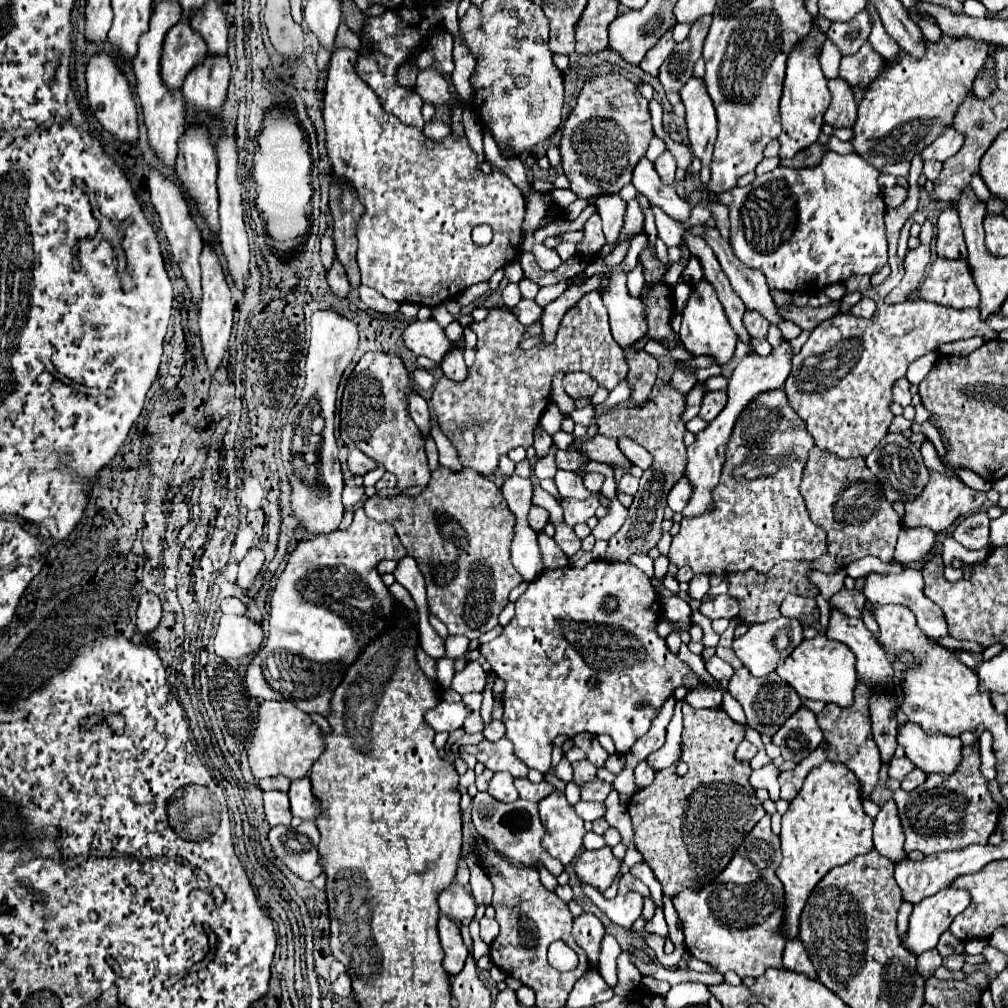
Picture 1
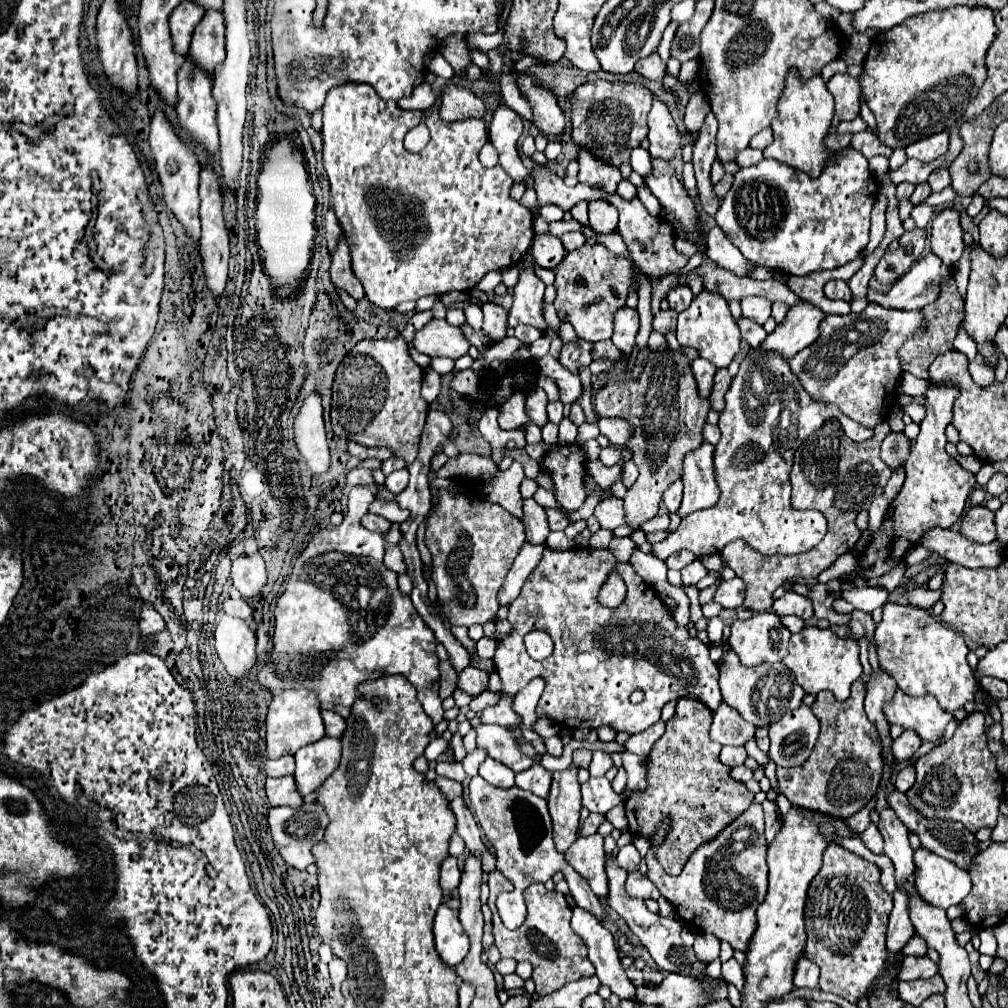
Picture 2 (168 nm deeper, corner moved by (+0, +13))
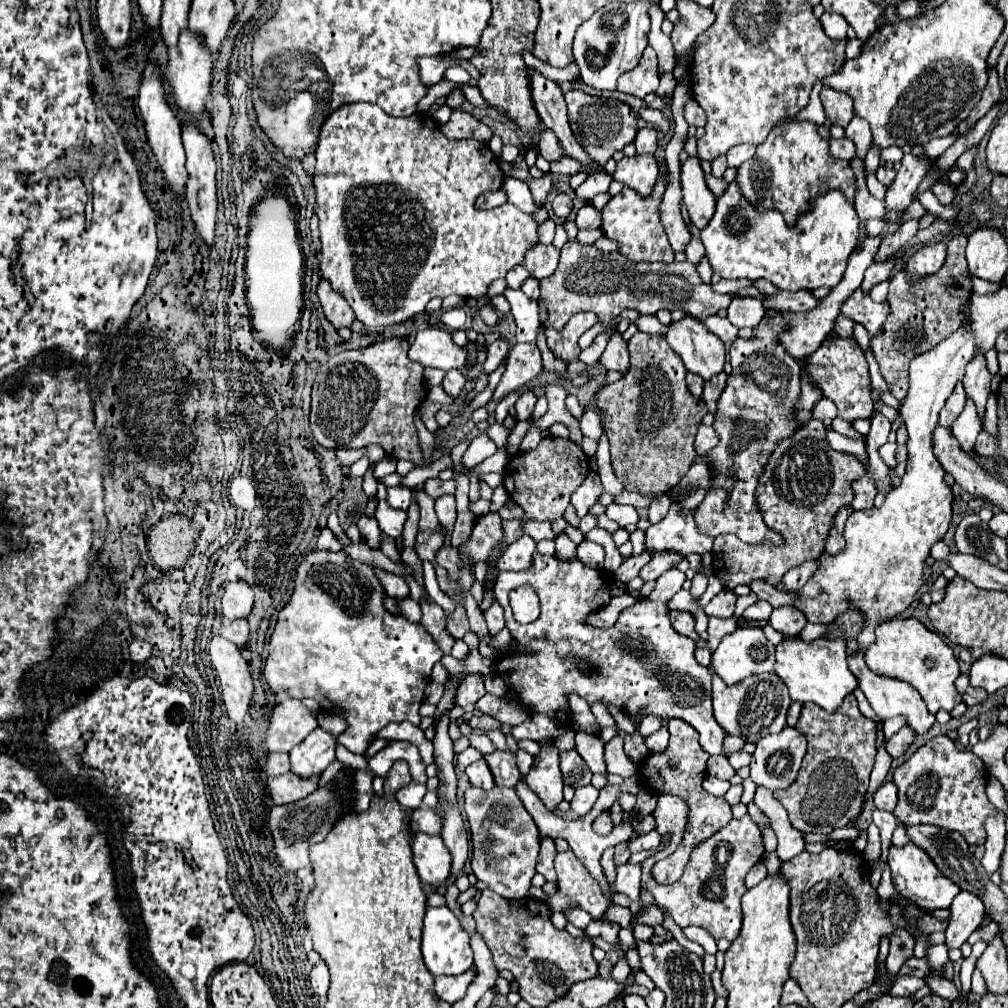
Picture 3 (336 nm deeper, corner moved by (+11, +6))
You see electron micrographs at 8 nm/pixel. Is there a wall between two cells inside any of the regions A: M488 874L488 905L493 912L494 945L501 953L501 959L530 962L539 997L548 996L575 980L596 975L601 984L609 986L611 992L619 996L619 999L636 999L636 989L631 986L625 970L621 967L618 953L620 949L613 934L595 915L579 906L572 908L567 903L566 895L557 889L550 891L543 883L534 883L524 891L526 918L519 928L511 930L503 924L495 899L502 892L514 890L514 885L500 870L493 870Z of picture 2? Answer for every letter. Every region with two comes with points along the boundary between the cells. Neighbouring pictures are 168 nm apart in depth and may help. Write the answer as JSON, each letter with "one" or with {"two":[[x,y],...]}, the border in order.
{"A":{"two":[[571,907],[570,926],[584,944],[587,958],[592,963],[596,974]]}}

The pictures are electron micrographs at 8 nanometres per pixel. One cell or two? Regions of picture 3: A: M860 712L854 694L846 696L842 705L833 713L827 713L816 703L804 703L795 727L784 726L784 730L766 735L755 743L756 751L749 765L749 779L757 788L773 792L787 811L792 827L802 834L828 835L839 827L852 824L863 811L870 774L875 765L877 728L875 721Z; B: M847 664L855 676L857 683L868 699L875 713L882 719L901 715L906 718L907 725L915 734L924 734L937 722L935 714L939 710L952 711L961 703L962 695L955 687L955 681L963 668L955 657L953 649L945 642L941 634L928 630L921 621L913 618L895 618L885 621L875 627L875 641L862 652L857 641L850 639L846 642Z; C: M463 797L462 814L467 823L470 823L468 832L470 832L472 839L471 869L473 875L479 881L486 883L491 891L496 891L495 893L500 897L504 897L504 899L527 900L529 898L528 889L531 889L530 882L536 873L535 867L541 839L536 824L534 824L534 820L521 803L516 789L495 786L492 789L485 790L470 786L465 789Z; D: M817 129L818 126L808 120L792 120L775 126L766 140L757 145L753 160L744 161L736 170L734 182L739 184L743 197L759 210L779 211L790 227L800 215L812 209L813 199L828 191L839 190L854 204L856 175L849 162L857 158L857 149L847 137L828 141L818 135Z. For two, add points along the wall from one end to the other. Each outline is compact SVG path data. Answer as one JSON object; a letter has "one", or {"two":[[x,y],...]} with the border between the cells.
{"A":{"two":[[794,727],[805,737],[805,753],[794,780],[787,787],[773,792]]},"B":{"two":[[865,652],[864,662],[871,670],[907,682],[934,715]]},"C":"one","D":{"two":[[829,141],[829,152],[835,158],[849,161]]}}

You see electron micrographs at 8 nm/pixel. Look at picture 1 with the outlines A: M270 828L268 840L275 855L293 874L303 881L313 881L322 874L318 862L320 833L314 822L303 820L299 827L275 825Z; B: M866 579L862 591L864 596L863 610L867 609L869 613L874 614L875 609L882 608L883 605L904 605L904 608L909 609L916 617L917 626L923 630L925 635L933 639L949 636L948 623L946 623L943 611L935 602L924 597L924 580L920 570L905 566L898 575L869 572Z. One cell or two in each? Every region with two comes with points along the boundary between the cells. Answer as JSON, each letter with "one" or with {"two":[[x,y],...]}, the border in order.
{"A":"one","B":"one"}

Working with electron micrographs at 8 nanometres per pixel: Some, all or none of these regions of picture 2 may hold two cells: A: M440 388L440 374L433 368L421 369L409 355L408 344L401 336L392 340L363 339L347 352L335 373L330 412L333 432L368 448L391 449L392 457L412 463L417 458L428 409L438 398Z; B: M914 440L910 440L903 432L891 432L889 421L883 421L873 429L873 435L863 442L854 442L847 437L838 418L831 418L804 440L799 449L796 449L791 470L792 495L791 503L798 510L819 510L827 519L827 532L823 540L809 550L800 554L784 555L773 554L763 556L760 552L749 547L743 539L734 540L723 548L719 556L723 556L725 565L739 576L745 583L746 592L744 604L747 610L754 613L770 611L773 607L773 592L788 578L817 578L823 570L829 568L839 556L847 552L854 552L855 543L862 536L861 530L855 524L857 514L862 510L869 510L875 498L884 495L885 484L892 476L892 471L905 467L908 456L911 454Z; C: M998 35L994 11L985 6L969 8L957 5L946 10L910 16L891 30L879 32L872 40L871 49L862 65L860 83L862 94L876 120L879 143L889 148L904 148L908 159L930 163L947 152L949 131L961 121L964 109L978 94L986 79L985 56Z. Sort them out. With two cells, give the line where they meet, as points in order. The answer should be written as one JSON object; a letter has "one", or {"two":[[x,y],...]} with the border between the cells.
{"A":{"two":[[424,369],[420,385],[420,395],[429,405]]},"B":{"two":[[889,430],[880,441],[879,456],[892,470]]},"C":{"two":[[948,132],[946,130],[939,131],[922,139],[917,139],[904,148]]}}

